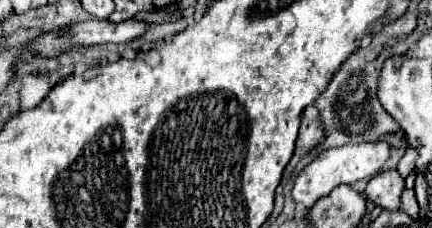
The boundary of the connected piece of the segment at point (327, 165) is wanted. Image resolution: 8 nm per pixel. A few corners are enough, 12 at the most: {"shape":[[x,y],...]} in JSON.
{"shape":[[358,143],[320,153],[294,181],[310,209],[338,185],[380,173],[390,145]]}

